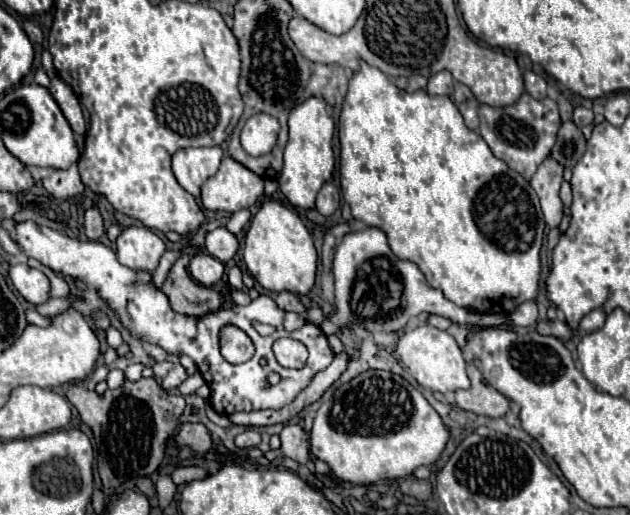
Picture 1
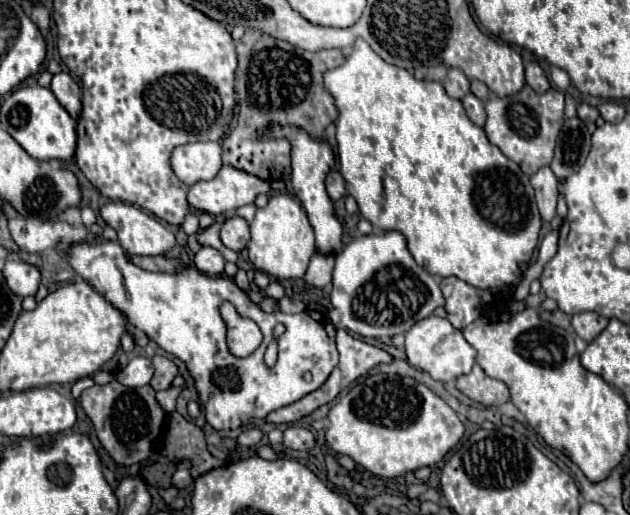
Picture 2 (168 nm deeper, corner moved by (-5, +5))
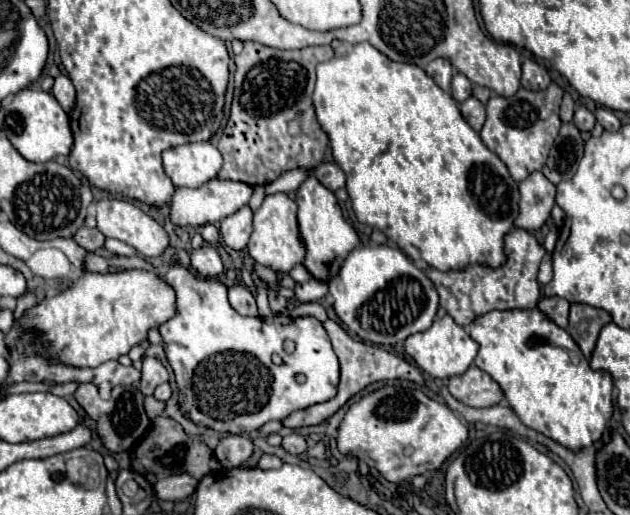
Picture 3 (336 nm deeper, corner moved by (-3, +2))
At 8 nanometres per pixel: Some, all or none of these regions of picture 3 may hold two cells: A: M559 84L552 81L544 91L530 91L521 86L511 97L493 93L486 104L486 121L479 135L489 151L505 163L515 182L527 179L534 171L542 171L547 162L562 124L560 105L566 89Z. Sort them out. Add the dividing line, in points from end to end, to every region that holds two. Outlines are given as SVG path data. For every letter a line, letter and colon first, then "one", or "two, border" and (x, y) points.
A: one

